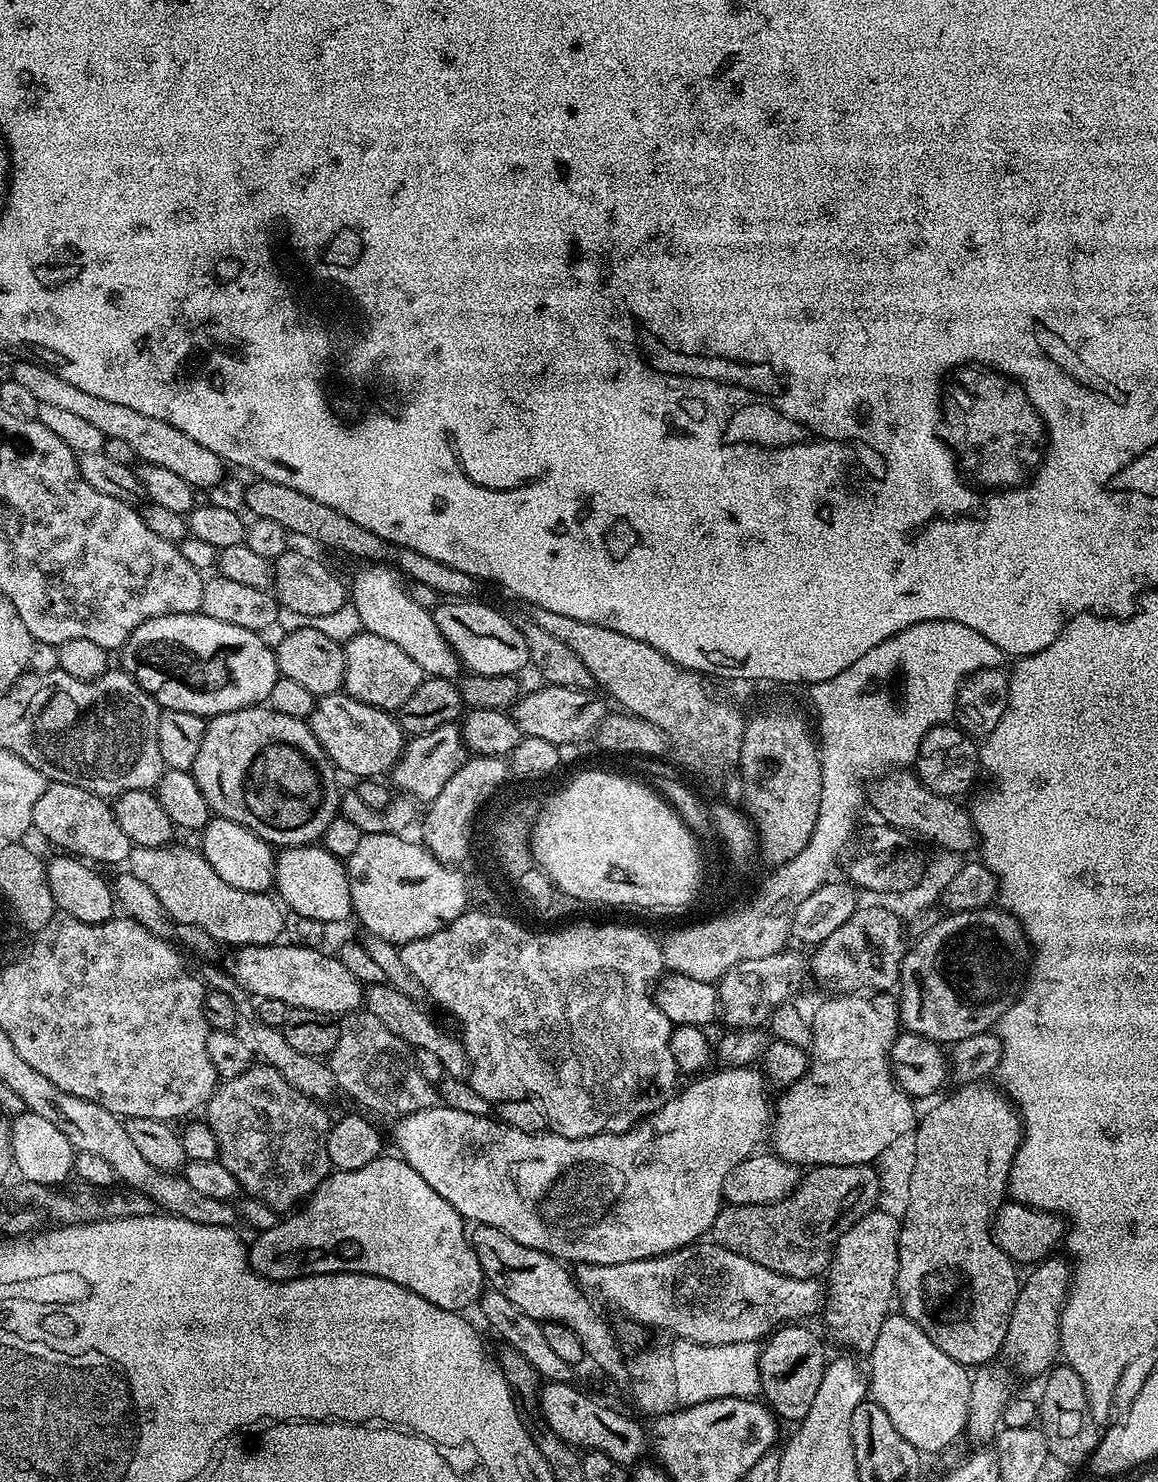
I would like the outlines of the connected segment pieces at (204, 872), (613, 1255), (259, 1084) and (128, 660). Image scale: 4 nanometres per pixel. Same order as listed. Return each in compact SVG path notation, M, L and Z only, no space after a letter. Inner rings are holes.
M183 846L133 847L126 868L154 890L158 902L177 925L202 927L221 945L274 944L283 937L285 913L281 905L268 892L247 892L230 886L214 874L210 862L197 850Z
M749 1066L746 1068L721 1067L720 1072L709 1071L693 1079L696 1081L685 1092L684 1089L677 1091L663 1108L659 1108L648 1119L641 1120L629 1132L603 1132L590 1138L566 1138L555 1134L523 1132L514 1130L514 1126L502 1124L499 1119L488 1116L475 1116L443 1106L423 1108L409 1116L401 1116L395 1121L397 1148L395 1151L400 1159L406 1161L414 1170L418 1170L418 1174L422 1174L422 1178L426 1178L426 1182L430 1182L430 1186L434 1186L434 1190L438 1190L438 1194L442 1194L442 1198L446 1198L446 1202L450 1202L450 1206L454 1206L454 1210L458 1210L458 1214L464 1217L465 1221L472 1223L473 1220L473 1225L494 1226L510 1234L514 1242L522 1242L522 1246L542 1250L555 1260L567 1262L572 1266L649 1260L655 1256L666 1256L670 1252L677 1252L679 1248L687 1248L711 1233L712 1223L719 1214L724 1200L722 1182L726 1182L726 1174L730 1174L730 1170L734 1170L738 1162L753 1155L759 1149L756 1147L763 1142L764 1135L767 1132L769 1135L774 1124L774 1104L771 1099L768 1101L768 1092L764 1089L766 1084L764 1072L760 1070L755 1072L756 1070L755 1067Z
M256 1062L238 1074L238 1078L217 1083L206 1105L206 1123L212 1127L220 1164L226 1166L234 1178L238 1178L241 1189L251 1199L266 1202L266 1206L273 1208L276 1213L284 1214L307 1200L333 1171L326 1150L330 1119L324 1108L327 1107L321 1101L304 1096L297 1088L290 1086L290 1082L286 1082L278 1070Z
M200 612L166 614L162 618L142 622L142 626L124 639L118 649L119 667L133 676L142 690L155 698L161 709L182 710L211 718L239 708L260 706L267 701L280 671L273 645L268 645L264 639L261 633L242 630L242 626L230 626L230 622L218 622L218 618L210 618Z

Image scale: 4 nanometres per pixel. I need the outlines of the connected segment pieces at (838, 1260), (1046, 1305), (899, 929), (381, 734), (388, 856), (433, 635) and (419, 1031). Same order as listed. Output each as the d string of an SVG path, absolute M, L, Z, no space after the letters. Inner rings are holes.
M873 1210L865 1212L862 1218L858 1218L858 1222L854 1222L854 1226L850 1226L850 1230L846 1230L841 1234L840 1241L836 1244L836 1250L832 1254L832 1262L828 1266L826 1273L826 1299L822 1309L822 1317L824 1316L824 1324L828 1327L828 1332L841 1344L844 1348L853 1348L856 1352L871 1353L874 1342L878 1342L878 1330L882 1330L882 1322L886 1322L890 1315L890 1309L893 1307L894 1297L896 1296L896 1275L898 1274L898 1250L900 1249L900 1225L901 1221L896 1220L888 1212L880 1212L881 1210Z
M1053 1254L1047 1260L1041 1260L1029 1271L1032 1273L1021 1283L1014 1310L1010 1314L1010 1326L1006 1330L1003 1355L1008 1356L1007 1363L1021 1377L1043 1377L1058 1360L1060 1311L1064 1308L1064 1299L1068 1296L1074 1271L1073 1265L1067 1259L1059 1260L1058 1257L1059 1255Z
M857 908L830 938L815 945L813 956L810 956L810 972L816 980L832 994L864 994L869 990L891 993L900 982L900 967L906 951L906 924L903 919L890 910Z
M343 691L319 697L306 723L337 769L355 778L380 778L391 773L406 743L406 733L393 713L358 702Z
M386 834L361 835L354 854L346 857L346 867L350 878L350 898L355 919L360 919L364 932L384 939L394 945L408 944L423 936L434 934L458 918L469 907L469 881L464 881L460 868L444 863L415 840L404 840L403 835Z
M369 563L367 566L360 567L362 568L357 570L352 584L350 580L350 602L354 606L354 610L358 610L361 629L370 634L378 634L378 638L386 638L386 642L394 642L394 646L401 648L413 662L418 662L418 666L422 666L425 677L433 676L455 681L462 672L458 654L450 646L450 642L446 642L442 630L438 630L435 615L429 609L418 606L418 602L414 602L414 598L410 598L410 594L406 591L405 577L386 564Z
M387 983L369 985L364 994L364 1006L370 1011L388 1030L398 1034L413 1049L434 1054L440 1062L444 1073L449 1079L470 1082L472 1079L472 1067L469 1056L465 1052L463 1041L455 1035L450 1036L436 1026L435 1022L420 1008L417 1001L402 994L398 989Z

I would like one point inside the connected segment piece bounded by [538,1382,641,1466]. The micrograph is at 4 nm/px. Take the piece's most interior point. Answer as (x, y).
(585, 1424)

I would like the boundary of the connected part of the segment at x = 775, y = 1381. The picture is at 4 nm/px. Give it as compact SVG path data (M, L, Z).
M781 1326L763 1341L760 1350L760 1390L769 1408L781 1421L802 1422L818 1394L826 1367L824 1344L808 1326Z

